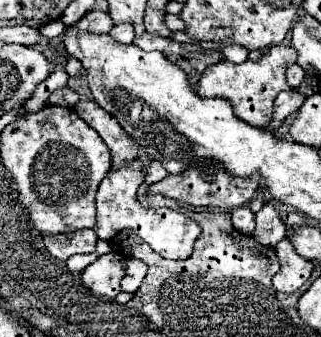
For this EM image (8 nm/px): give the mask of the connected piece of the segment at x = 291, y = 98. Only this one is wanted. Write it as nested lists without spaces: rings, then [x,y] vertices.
[[[283,91],[283,93],[279,93],[277,99],[275,99],[275,105],[273,105],[273,119],[271,119],[271,123],[265,129],[271,131],[271,133],[277,133],[279,127],[283,125],[283,121],[291,113],[299,111],[303,101],[305,101],[305,95],[301,95],[297,91]]]

